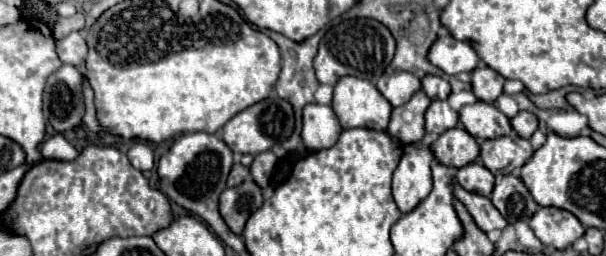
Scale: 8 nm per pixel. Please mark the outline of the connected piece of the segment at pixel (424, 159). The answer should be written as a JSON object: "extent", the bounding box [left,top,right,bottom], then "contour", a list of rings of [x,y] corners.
{"extent":[392,143,434,213],"contour":[[[422,143],[404,145],[402,159],[392,179],[392,195],[402,213],[412,211],[422,199],[428,197],[432,189],[432,171],[430,171],[432,161],[434,153],[430,145]]]}

